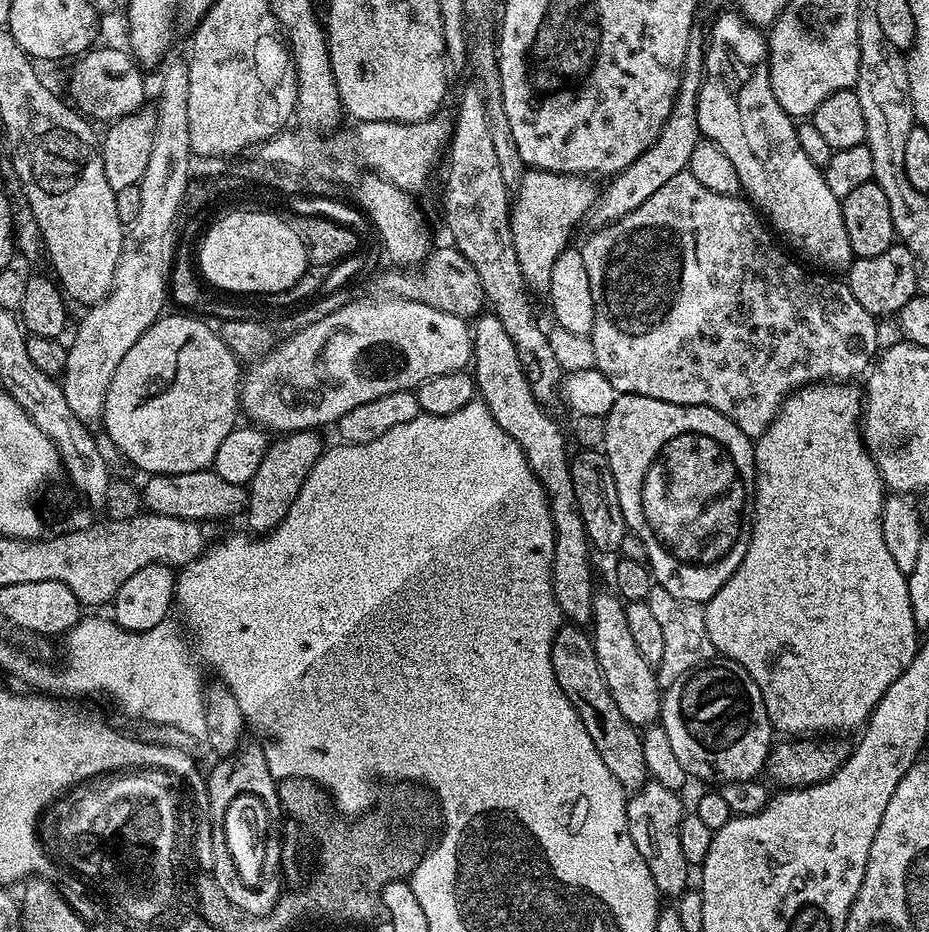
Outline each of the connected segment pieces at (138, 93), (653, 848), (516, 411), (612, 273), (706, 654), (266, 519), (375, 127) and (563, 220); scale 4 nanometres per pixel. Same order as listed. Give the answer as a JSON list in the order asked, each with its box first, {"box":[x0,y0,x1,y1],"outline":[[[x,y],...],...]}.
[{"box":[68,47,145,122],"outline":[[[93,47],[75,61],[68,76],[68,92],[77,112],[89,121],[115,122],[145,107],[144,76],[131,51],[120,48]]]},{"box":[628,779,690,898],"outline":[[[649,779],[648,783],[628,796],[628,829],[630,838],[634,838],[634,846],[638,846],[638,854],[642,854],[642,862],[646,862],[646,870],[651,884],[661,897],[679,898],[689,891],[688,872],[690,865],[682,855],[682,845],[678,839],[678,830],[686,808],[677,793],[671,792],[657,780]]]},{"box":[472,314,597,626],"outline":[[[491,314],[475,317],[472,330],[472,359],[474,379],[479,399],[490,410],[494,422],[522,446],[530,462],[530,470],[538,478],[548,495],[550,518],[554,522],[554,562],[552,563],[552,589],[561,617],[567,623],[588,626],[592,623],[592,607],[596,597],[597,585],[592,585],[592,556],[586,526],[578,510],[578,498],[574,498],[574,482],[570,478],[570,451],[564,441],[560,424],[551,416],[549,409],[534,398],[532,384],[518,362],[518,350],[510,342],[510,334],[498,318]]]},{"box":[582,170,877,438],"outline":[[[686,170],[674,174],[674,178],[670,178],[670,182],[666,182],[666,186],[662,186],[655,194],[650,194],[650,198],[642,202],[642,206],[630,210],[630,214],[607,224],[605,228],[595,229],[591,234],[593,236],[582,244],[586,275],[590,278],[590,294],[594,298],[594,326],[590,339],[593,344],[595,369],[610,380],[617,394],[645,396],[671,404],[712,408],[718,414],[730,418],[730,422],[734,422],[734,426],[738,426],[742,434],[749,438],[758,438],[780,413],[784,399],[799,388],[821,382],[855,381],[855,376],[863,377],[877,359],[877,317],[869,314],[858,303],[858,298],[850,294],[843,279],[817,274],[803,263],[797,262],[777,243],[765,221],[758,215],[757,209],[747,199],[714,194],[714,190],[706,190],[706,186],[702,186],[702,182],[698,182],[698,178],[694,178],[694,174]]]},{"box":[647,586,717,689],"outline":[[[659,586],[653,587],[647,601],[664,635],[666,646],[662,653],[662,662],[656,668],[656,682],[661,689],[665,689],[678,682],[678,678],[682,678],[682,674],[690,669],[709,663],[717,655],[717,651],[710,642],[710,634],[706,634],[706,618],[701,605],[674,598],[674,594]]]},{"box":[246,430,325,534],"outline":[[[316,430],[306,432],[290,432],[272,440],[257,472],[253,474],[248,489],[248,507],[246,517],[248,524],[256,534],[272,532],[286,518],[290,506],[294,506],[294,498],[298,498],[298,490],[302,490],[302,482],[310,474],[314,462],[324,451],[325,441],[320,441],[321,433]]]},{"box":[348,115,452,193],"outline":[[[443,115],[431,116],[429,120],[402,122],[360,122],[356,132],[348,136],[348,148],[356,155],[360,164],[365,164],[369,173],[382,177],[386,182],[398,186],[403,192],[419,193],[419,188],[428,180],[436,168],[440,156],[445,155],[450,143],[452,124],[443,120]]]},{"box":[509,169,598,294],"outline":[[[527,169],[525,173],[521,176],[520,182],[516,187],[516,194],[518,194],[517,198],[513,199],[510,213],[509,213],[509,224],[510,230],[512,231],[512,242],[514,244],[514,254],[517,255],[518,258],[518,266],[521,267],[522,278],[524,279],[524,284],[527,286],[529,293],[536,294],[536,292],[540,292],[540,294],[547,293],[548,287],[550,286],[550,270],[554,268],[554,262],[558,258],[558,254],[562,254],[562,250],[564,248],[569,247],[570,240],[568,238],[571,236],[572,231],[575,230],[576,227],[579,226],[580,220],[582,221],[587,217],[588,211],[594,206],[594,202],[596,201],[596,197],[598,195],[597,185],[592,185],[593,181],[589,179],[587,176],[571,176],[570,174],[562,174],[561,172],[548,172],[548,171],[538,171],[536,169]]]}]

